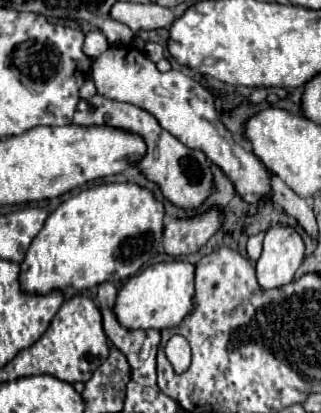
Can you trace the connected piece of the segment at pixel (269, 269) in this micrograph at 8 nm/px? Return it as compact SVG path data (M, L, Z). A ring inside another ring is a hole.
M274 227L274 229L270 229L266 233L266 239L264 239L262 255L260 255L258 263L256 263L258 285L262 289L270 291L270 289L280 289L284 285L292 283L294 281L294 273L302 265L302 259L304 259L304 241L292 227Z

